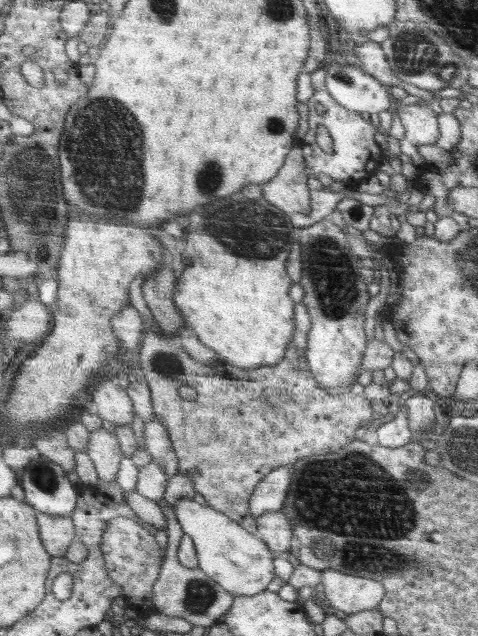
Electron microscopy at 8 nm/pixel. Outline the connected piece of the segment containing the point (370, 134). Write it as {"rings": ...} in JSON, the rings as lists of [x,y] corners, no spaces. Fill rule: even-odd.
{"rings":[[[323,68],[316,69],[311,74],[311,83],[314,87],[314,94],[306,101],[309,110],[308,123],[310,131],[300,140],[299,147],[303,148],[304,161],[309,167],[308,175],[316,178],[319,173],[328,175],[333,181],[346,183],[348,180],[362,180],[378,166],[382,160],[382,148],[376,144],[376,126],[366,122],[359,112],[348,110],[335,98],[332,98],[327,89],[327,71]],[[316,108],[325,108],[318,112]],[[318,126],[324,126],[334,141],[334,154],[326,154],[320,149],[316,142]]]}

